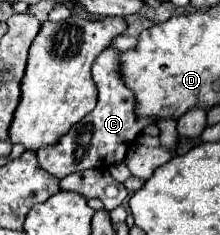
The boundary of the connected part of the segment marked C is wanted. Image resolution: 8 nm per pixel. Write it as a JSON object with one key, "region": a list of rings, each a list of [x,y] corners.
{"region":[[[106,48],[94,60],[92,80],[98,88],[96,108],[88,116],[84,116],[54,148],[42,148],[42,152],[38,152],[38,164],[58,180],[86,168],[106,168],[112,164],[112,156],[114,156],[114,164],[124,160],[130,144],[136,140],[142,128],[154,124],[152,120],[138,120],[134,116],[130,90],[122,84],[116,62],[118,62],[118,52],[112,48]]]}

